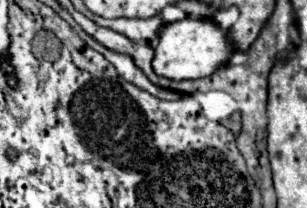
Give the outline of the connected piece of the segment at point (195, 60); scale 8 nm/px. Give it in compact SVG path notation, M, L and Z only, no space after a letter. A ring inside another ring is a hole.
M184 18L160 28L158 46L154 48L154 58L152 58L152 70L158 76L170 78L170 80L204 78L216 72L222 64L226 64L232 52L234 52L234 46L228 32L220 30L210 20Z

